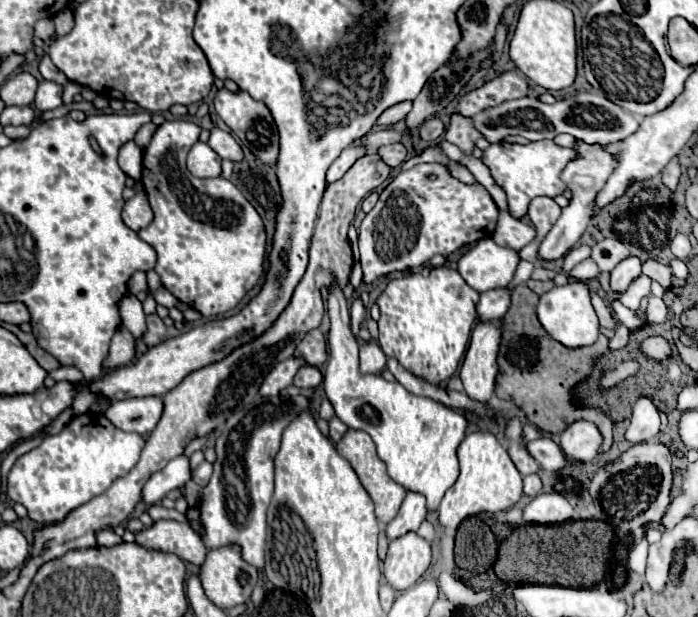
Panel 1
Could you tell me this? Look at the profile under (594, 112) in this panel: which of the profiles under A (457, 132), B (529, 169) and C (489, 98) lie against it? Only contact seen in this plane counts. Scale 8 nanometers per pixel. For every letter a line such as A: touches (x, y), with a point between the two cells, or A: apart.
A: touches (476, 127)
B: touches (542, 140)
C: touches (500, 104)

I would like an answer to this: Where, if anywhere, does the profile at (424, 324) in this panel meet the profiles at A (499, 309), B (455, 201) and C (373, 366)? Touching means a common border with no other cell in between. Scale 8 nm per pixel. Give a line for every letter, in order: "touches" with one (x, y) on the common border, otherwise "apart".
A: touches (474, 308)
B: touches (408, 270)
C: touches (381, 349)

